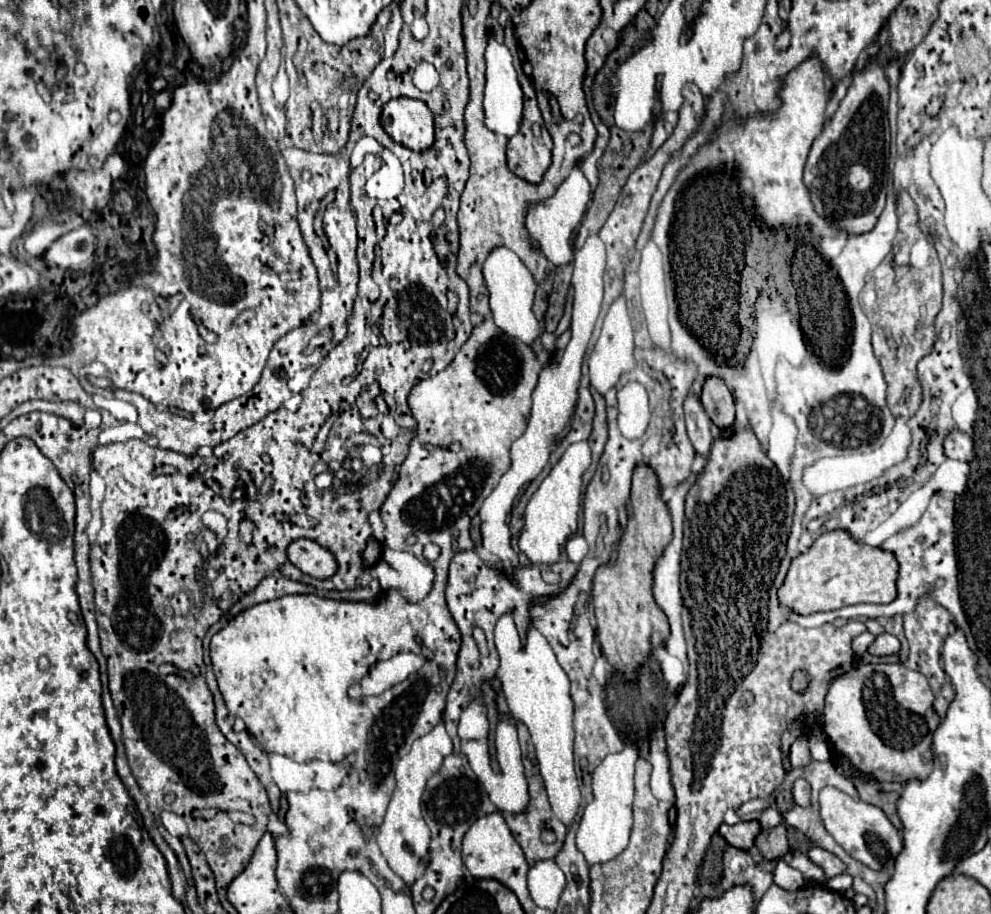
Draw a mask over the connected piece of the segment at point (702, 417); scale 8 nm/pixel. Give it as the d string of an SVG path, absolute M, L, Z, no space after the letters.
M689 394L689 398L685 400L685 420L687 420L687 434L695 452L707 460L713 446L711 420L703 410L703 404L693 394Z

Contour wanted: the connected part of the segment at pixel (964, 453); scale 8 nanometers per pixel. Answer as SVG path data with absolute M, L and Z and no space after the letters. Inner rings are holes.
M951 432L945 440L945 454L959 462L971 462L975 458L973 438L963 432Z

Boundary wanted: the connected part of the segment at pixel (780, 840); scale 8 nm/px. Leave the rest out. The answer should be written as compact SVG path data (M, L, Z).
M781 824L777 828L771 830L763 830L757 840L755 846L757 850L767 858L767 860L783 860L783 856L787 854L789 846L787 846L787 836L785 836L787 826Z

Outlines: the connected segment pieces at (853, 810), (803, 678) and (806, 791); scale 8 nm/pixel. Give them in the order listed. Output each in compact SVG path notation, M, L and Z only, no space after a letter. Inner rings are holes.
M823 788L819 794L819 806L821 806L821 820L825 824L825 830L835 838L835 842L857 862L865 864L871 870L881 870L891 874L895 866L895 858L899 856L903 848L903 838L895 830L895 826L887 820L883 810L877 806L871 806L863 800L853 800L845 792L837 788Z
M797 670L791 678L791 688L795 692L805 692L808 684L807 673L804 670Z
M799 778L793 786L793 798L795 798L795 804L799 806L809 806L809 796L811 796L811 786Z

